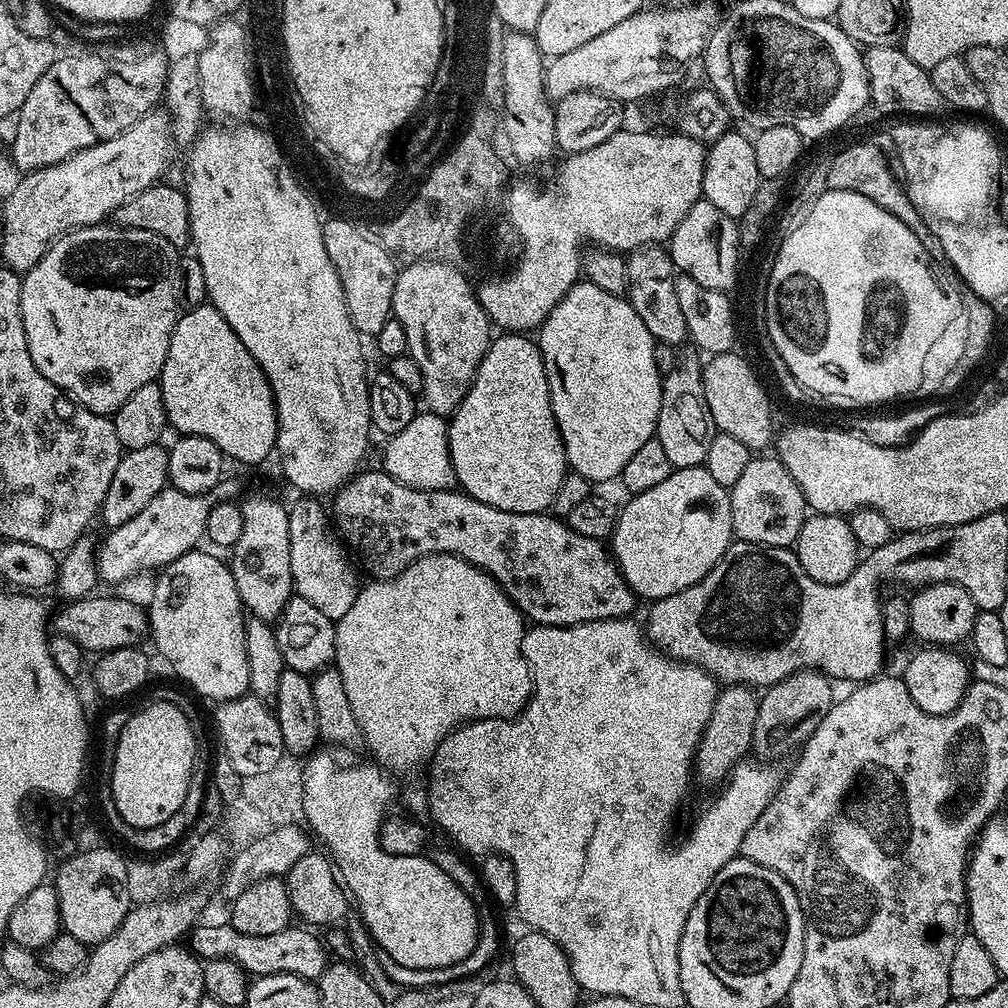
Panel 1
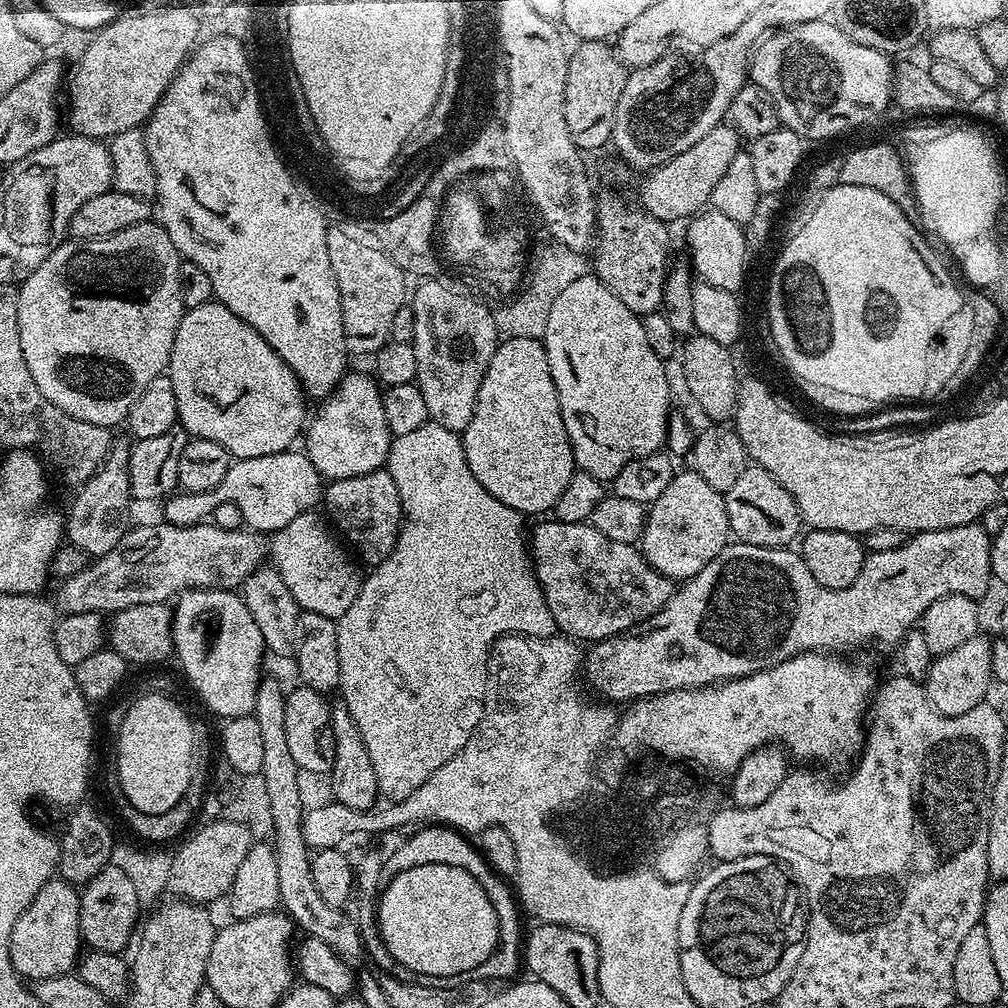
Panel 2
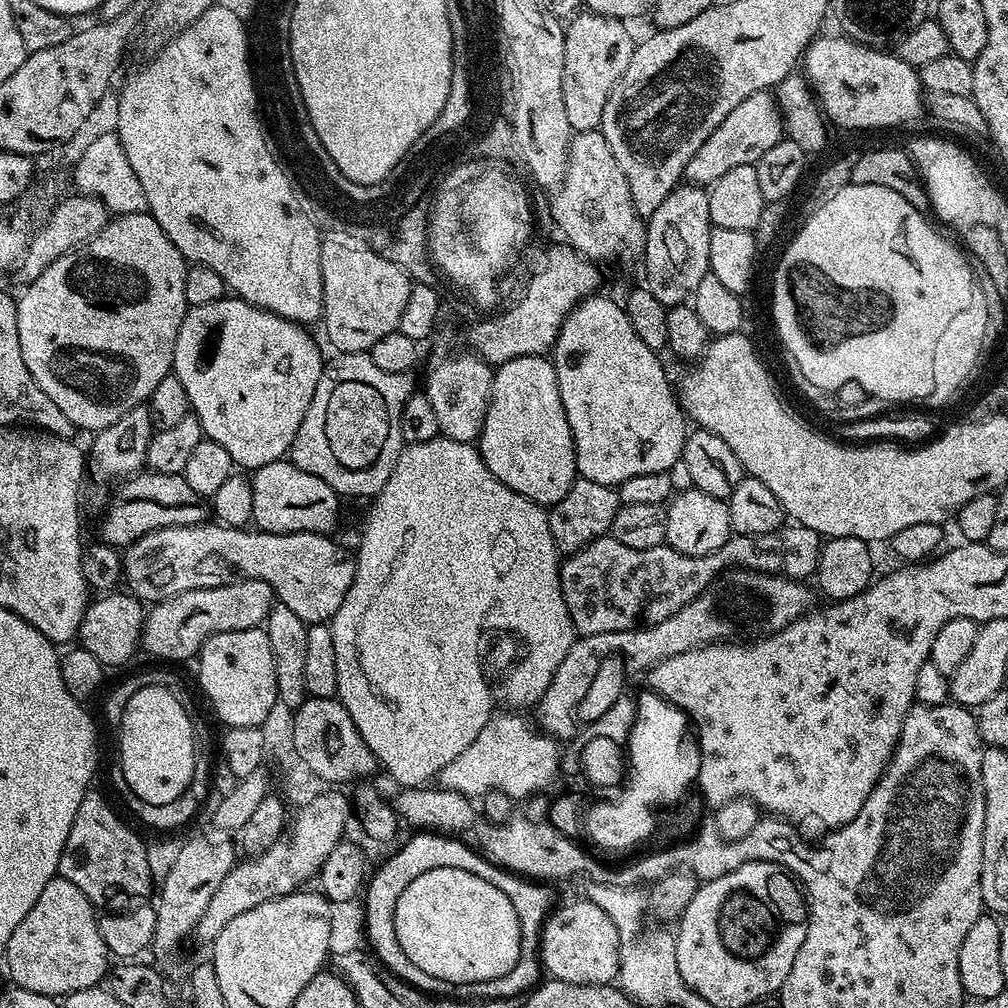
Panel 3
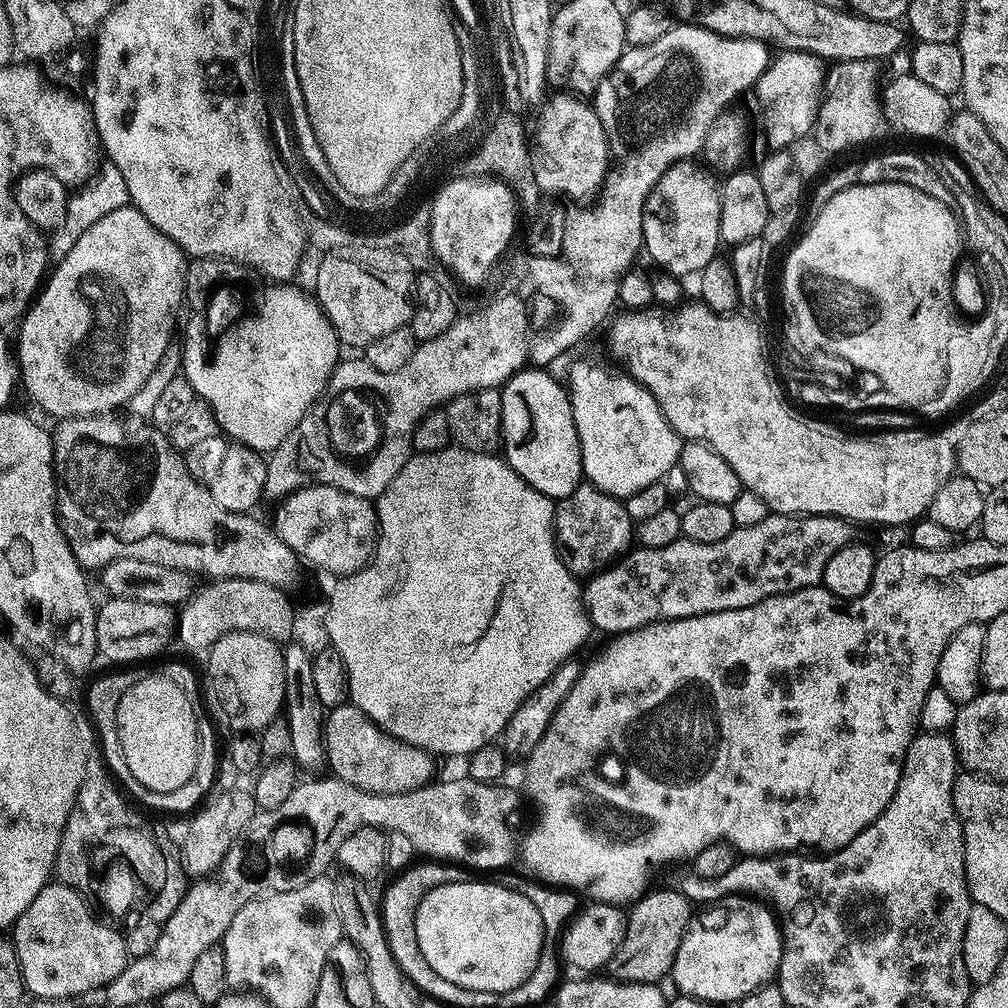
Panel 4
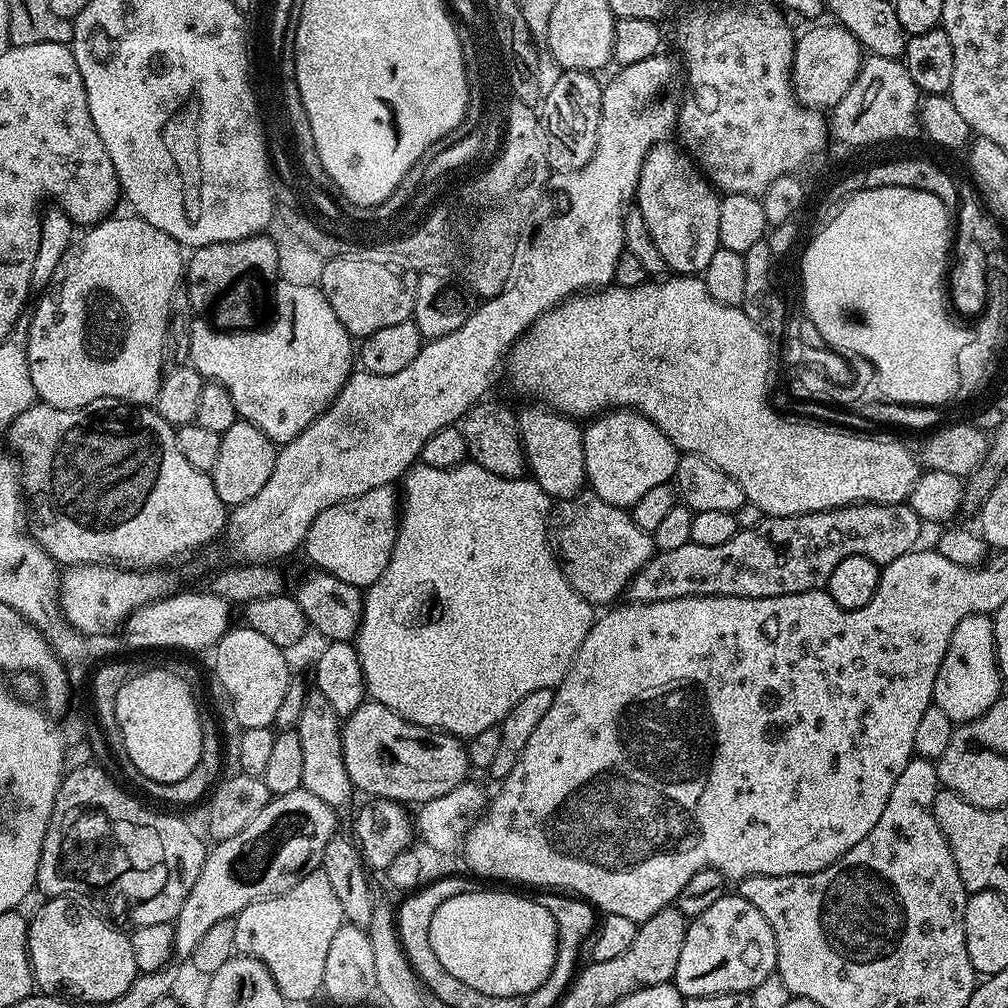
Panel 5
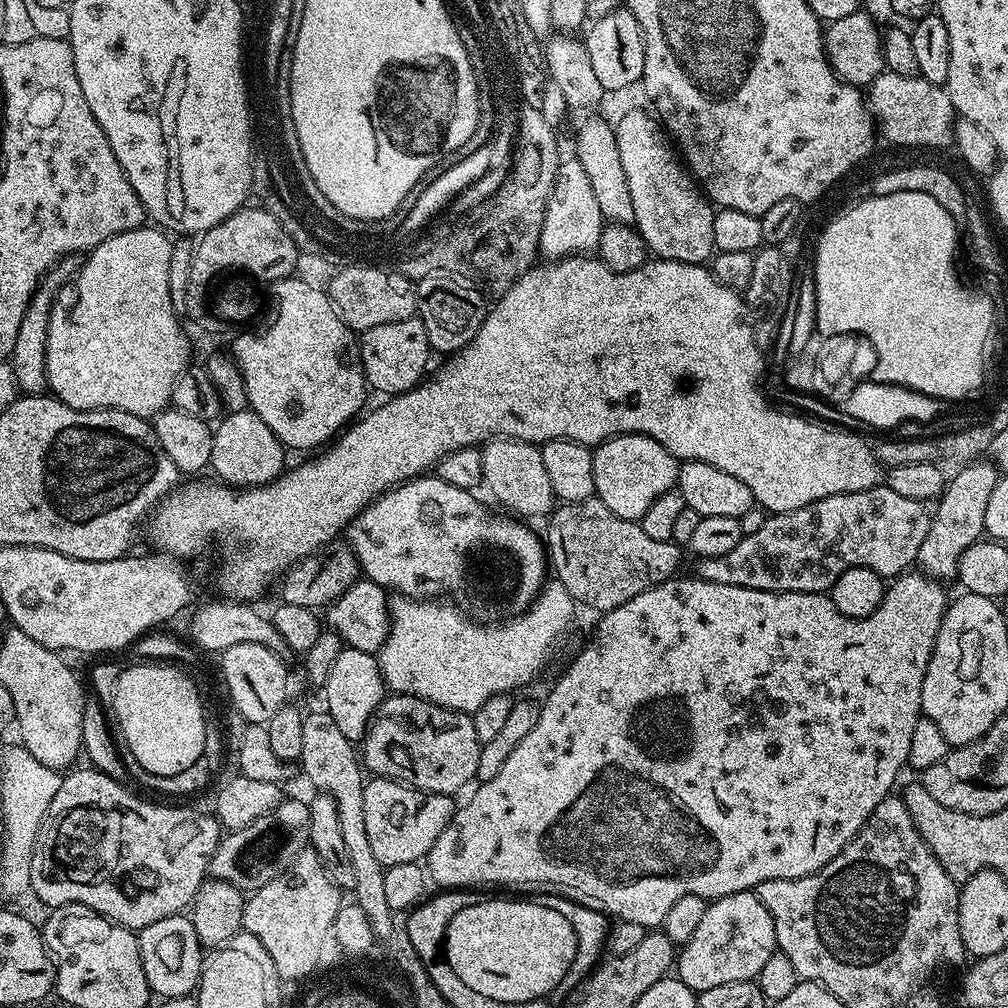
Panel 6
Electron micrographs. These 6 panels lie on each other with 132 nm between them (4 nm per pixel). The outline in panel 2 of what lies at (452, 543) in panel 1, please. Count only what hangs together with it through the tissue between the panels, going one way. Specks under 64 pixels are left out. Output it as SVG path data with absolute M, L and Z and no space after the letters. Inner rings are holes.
M387 467L374 470L370 474L331 481L323 489L322 508L328 511L327 519L331 527L343 537L346 544L348 539L347 547L357 557L360 555L368 566L381 564L391 554L400 533L402 513L397 487L394 486L394 478L388 473ZM549 518L530 532L530 555L532 571L546 598L546 606L554 618L557 629L563 635L577 641L595 642L607 636L618 636L650 619L658 610L666 606L672 597L674 582L669 576L663 576L644 556L636 544L610 542L606 534L598 534L591 522L571 524L555 518Z

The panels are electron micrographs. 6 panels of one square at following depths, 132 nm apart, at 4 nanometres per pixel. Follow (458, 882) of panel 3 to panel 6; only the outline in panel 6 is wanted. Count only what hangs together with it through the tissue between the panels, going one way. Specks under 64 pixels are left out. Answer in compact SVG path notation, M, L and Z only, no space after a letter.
M516 898L516 920L484 920L484 940L446 940L442 949L452 972L486 998L506 1002L510 1006L519 1006L522 1002L547 997L547 992L556 992L562 978L570 970L576 953L576 935L574 926L550 910L550 906L534 906L524 898Z

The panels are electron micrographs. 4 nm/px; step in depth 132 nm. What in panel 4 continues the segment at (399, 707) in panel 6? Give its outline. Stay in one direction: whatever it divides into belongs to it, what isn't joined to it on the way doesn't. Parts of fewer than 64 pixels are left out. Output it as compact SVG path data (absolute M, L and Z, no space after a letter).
M351 702L340 704L325 715L324 759L327 767L332 767L331 775L335 779L350 782L350 786L358 786L358 790L366 790L374 794L402 794L410 790L418 790L423 784L429 783L433 779L432 763L434 760L429 753L386 734Z

